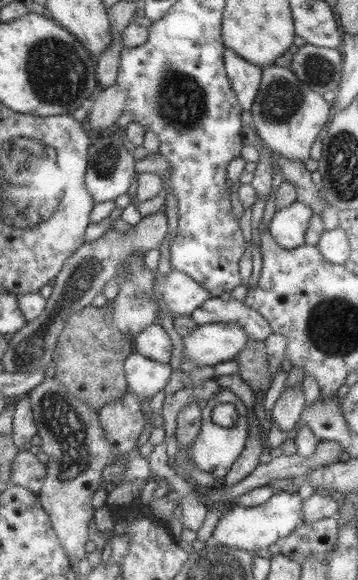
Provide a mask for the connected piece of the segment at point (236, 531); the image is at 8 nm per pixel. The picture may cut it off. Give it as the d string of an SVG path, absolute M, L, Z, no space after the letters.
M288 489L272 495L262 505L252 508L235 505L223 511L222 517L218 519L212 531L210 542L212 545L240 549L253 554L254 551L267 549L273 543L286 538L300 524L302 524L302 500L294 489Z

